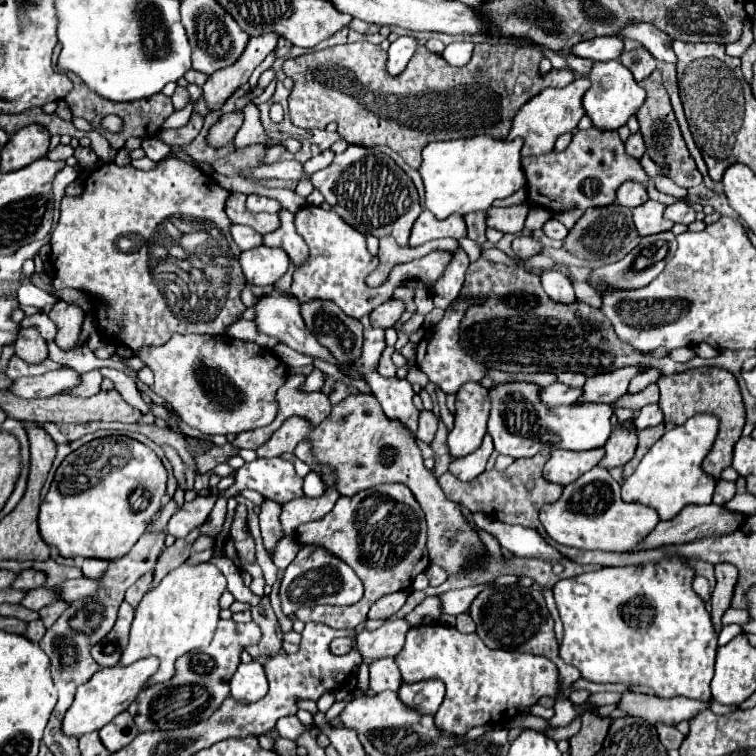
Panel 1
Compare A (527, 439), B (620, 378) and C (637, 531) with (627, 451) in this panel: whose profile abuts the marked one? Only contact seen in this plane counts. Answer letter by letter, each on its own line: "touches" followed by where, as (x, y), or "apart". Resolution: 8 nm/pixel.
A: touches (609, 436)
B: apart
C: touches (602, 467)

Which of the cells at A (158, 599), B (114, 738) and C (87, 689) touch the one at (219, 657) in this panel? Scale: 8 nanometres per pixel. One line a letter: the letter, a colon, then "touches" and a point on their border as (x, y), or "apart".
A: touches (185, 654)
B: touches (133, 721)
C: touches (133, 698)

